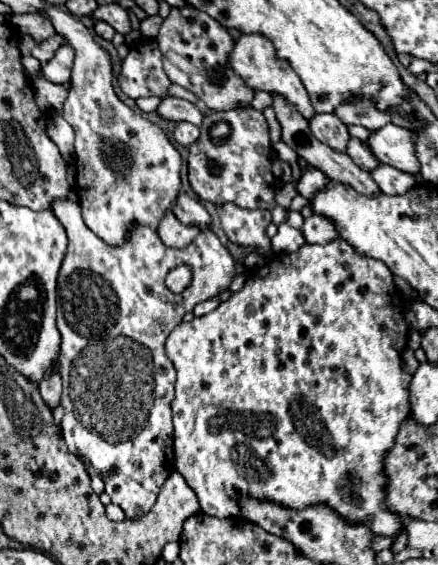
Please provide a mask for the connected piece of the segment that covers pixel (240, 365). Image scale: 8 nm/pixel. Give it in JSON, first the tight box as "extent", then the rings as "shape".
{"extent":[166,239,412,537],"shape":[[[334,239],[330,243],[324,243],[324,245],[302,245],[298,251],[294,253],[278,253],[274,257],[270,257],[262,267],[258,267],[256,271],[250,273],[250,277],[246,279],[242,291],[238,293],[232,293],[232,297],[224,303],[220,303],[212,313],[204,315],[204,317],[194,317],[190,323],[180,323],[166,339],[166,355],[168,359],[172,361],[172,365],[176,367],[176,397],[172,401],[172,413],[174,413],[174,455],[176,455],[176,471],[186,479],[186,483],[190,485],[190,489],[198,495],[198,501],[200,501],[200,507],[206,515],[212,515],[212,517],[234,517],[238,513],[238,505],[234,501],[234,493],[240,491],[244,495],[250,495],[250,497],[256,497],[256,499],[266,499],[266,501],[274,501],[278,505],[284,505],[284,507],[292,507],[292,509],[302,509],[302,507],[308,507],[308,505],[316,505],[316,503],[326,503],[330,505],[332,509],[336,509],[336,513],[340,513],[346,521],[350,523],[366,523],[374,535],[386,535],[386,537],[392,537],[392,535],[398,535],[404,525],[402,525],[402,517],[388,511],[384,507],[384,475],[382,475],[382,457],[386,455],[386,451],[392,447],[394,439],[396,439],[396,433],[398,433],[398,427],[402,423],[402,419],[406,419],[410,415],[410,403],[408,403],[408,391],[410,391],[410,381],[412,381],[412,375],[404,371],[402,367],[402,353],[406,349],[406,343],[408,343],[408,325],[404,321],[404,309],[402,309],[402,301],[400,297],[396,295],[396,285],[392,281],[392,273],[388,271],[388,267],[384,263],[380,263],[378,259],[372,259],[372,257],[366,257],[366,255],[360,255],[350,243],[344,243],[344,239]]]}

